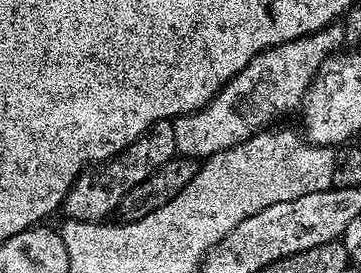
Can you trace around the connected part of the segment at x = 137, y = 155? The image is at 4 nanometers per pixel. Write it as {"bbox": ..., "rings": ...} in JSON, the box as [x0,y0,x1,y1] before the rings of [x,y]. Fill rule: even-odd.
{"bbox":[63,121,178,224],"rings":[[[172,121],[159,122],[153,129],[136,138],[123,152],[119,152],[116,158],[108,162],[100,163],[86,169],[73,181],[73,187],[67,192],[63,214],[74,218],[77,224],[97,224],[100,218],[112,215],[117,206],[135,188],[135,184],[143,184],[155,168],[163,168],[167,160],[178,157],[177,145],[175,144],[175,128]]]}

